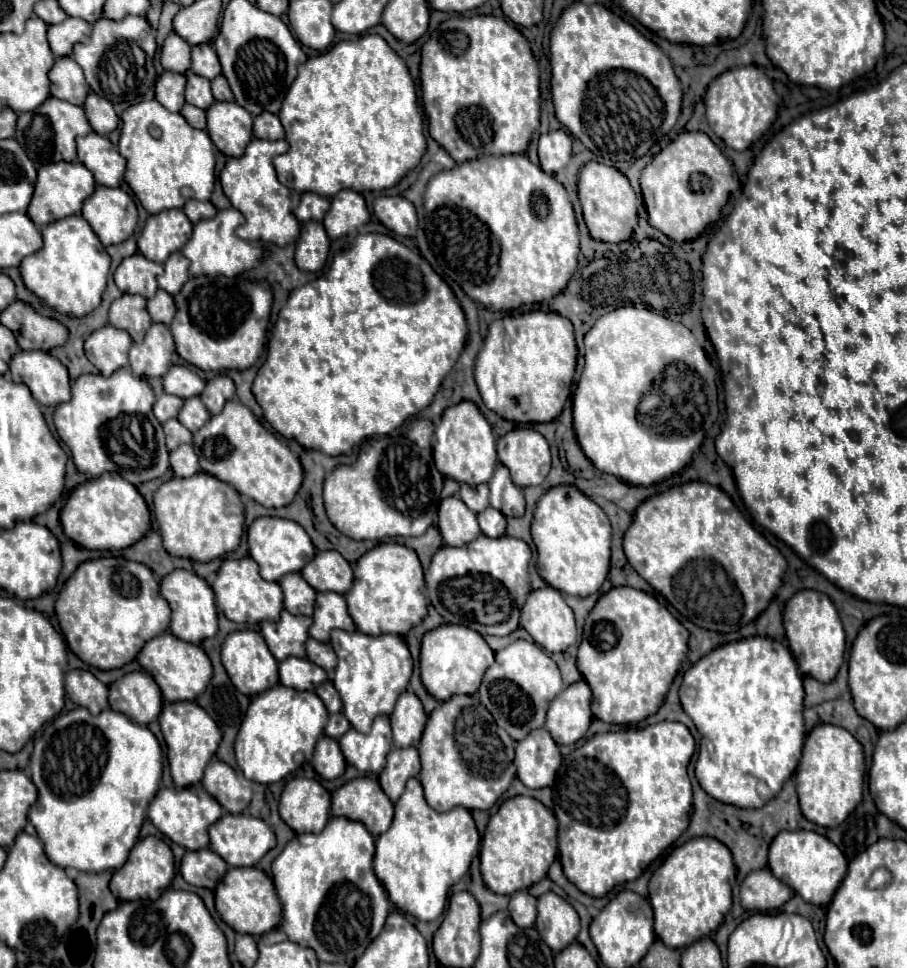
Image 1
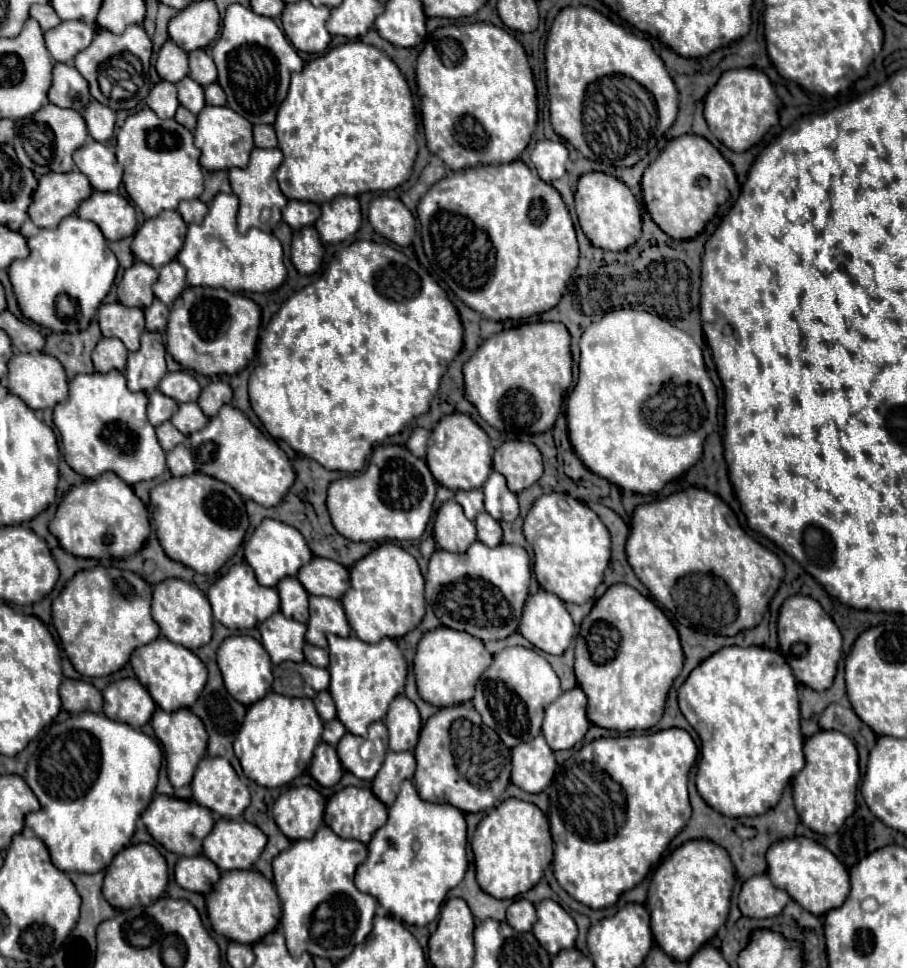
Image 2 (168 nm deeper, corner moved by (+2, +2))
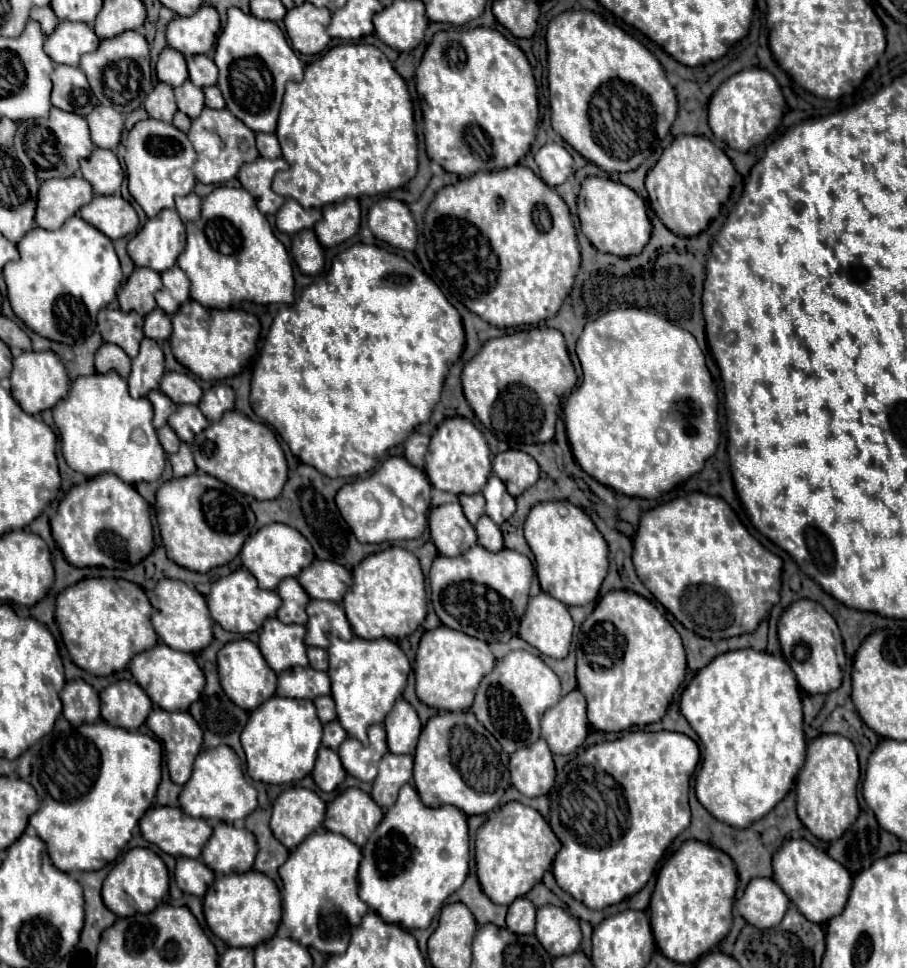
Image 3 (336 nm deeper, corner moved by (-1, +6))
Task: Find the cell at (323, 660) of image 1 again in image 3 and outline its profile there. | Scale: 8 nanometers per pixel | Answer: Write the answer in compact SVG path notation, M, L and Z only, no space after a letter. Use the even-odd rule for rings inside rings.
M309 647L307 657L309 657L309 667L313 667L315 671L327 671L329 663L327 663L327 651L325 649Z

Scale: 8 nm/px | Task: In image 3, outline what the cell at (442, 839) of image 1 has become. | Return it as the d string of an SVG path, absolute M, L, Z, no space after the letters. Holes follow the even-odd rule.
M405 785L399 791L397 803L385 811L383 821L377 831L369 837L369 841L361 849L363 859L359 865L359 895L361 899L373 907L385 923L397 923L405 929L427 929L435 917L435 913L443 907L443 901L455 893L469 871L469 835L467 835L467 815L457 807L439 807L431 809L419 801L413 785Z

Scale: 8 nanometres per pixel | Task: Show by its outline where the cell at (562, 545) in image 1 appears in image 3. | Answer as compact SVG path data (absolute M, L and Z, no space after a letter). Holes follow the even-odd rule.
M569 501L537 503L525 521L525 541L529 543L541 589L565 605L587 605L597 599L607 575L609 549L589 515Z

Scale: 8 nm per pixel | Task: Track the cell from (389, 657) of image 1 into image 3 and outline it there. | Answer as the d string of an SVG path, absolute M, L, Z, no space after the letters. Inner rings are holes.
M329 637L329 641L327 673L331 677L331 697L337 705L337 721L345 731L349 731L349 737L365 743L367 727L383 723L385 715L401 697L411 671L409 659L391 639L365 641L361 637L353 637L351 641L341 641L337 637Z

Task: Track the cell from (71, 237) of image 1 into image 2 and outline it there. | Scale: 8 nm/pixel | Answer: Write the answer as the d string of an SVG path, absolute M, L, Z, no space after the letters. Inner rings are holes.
M74 213L54 229L40 229L38 235L28 239L28 247L30 255L14 261L8 269L22 313L52 331L78 333L86 329L118 271L118 261L98 225Z

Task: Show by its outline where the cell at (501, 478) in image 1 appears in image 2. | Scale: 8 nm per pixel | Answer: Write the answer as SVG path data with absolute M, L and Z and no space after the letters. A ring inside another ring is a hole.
M492 471L484 483L484 507L498 521L514 521L520 513L516 495L506 487L506 477Z

